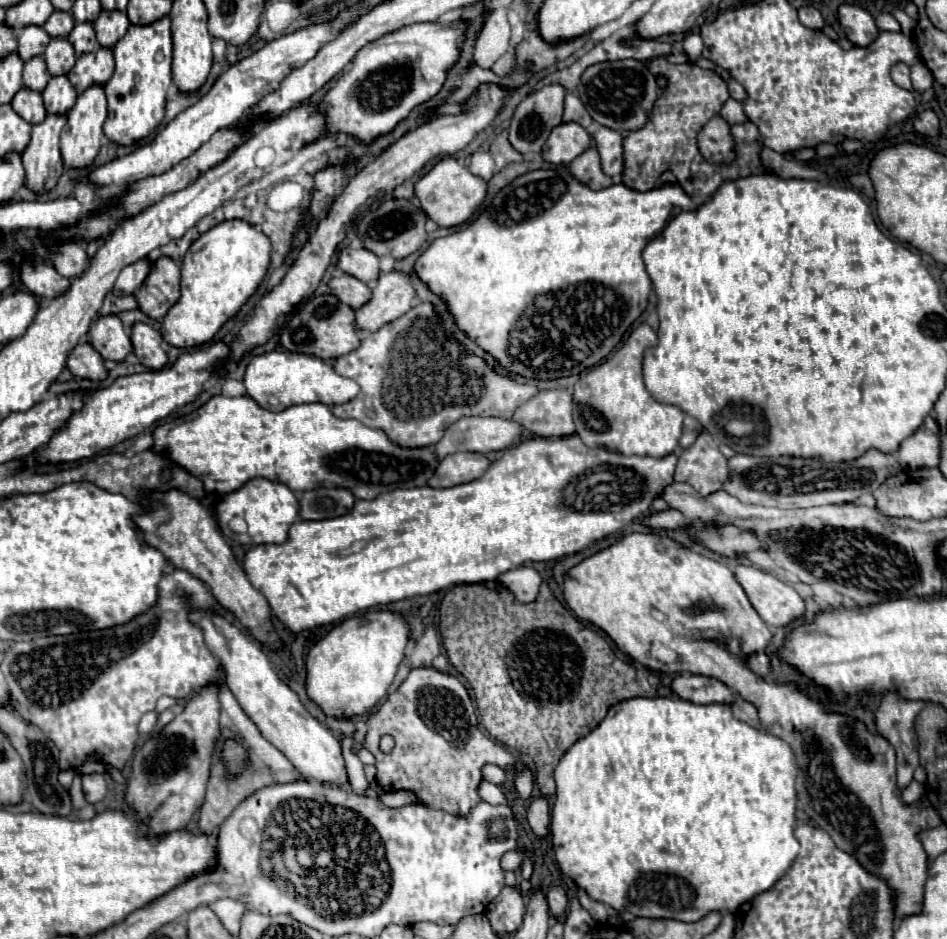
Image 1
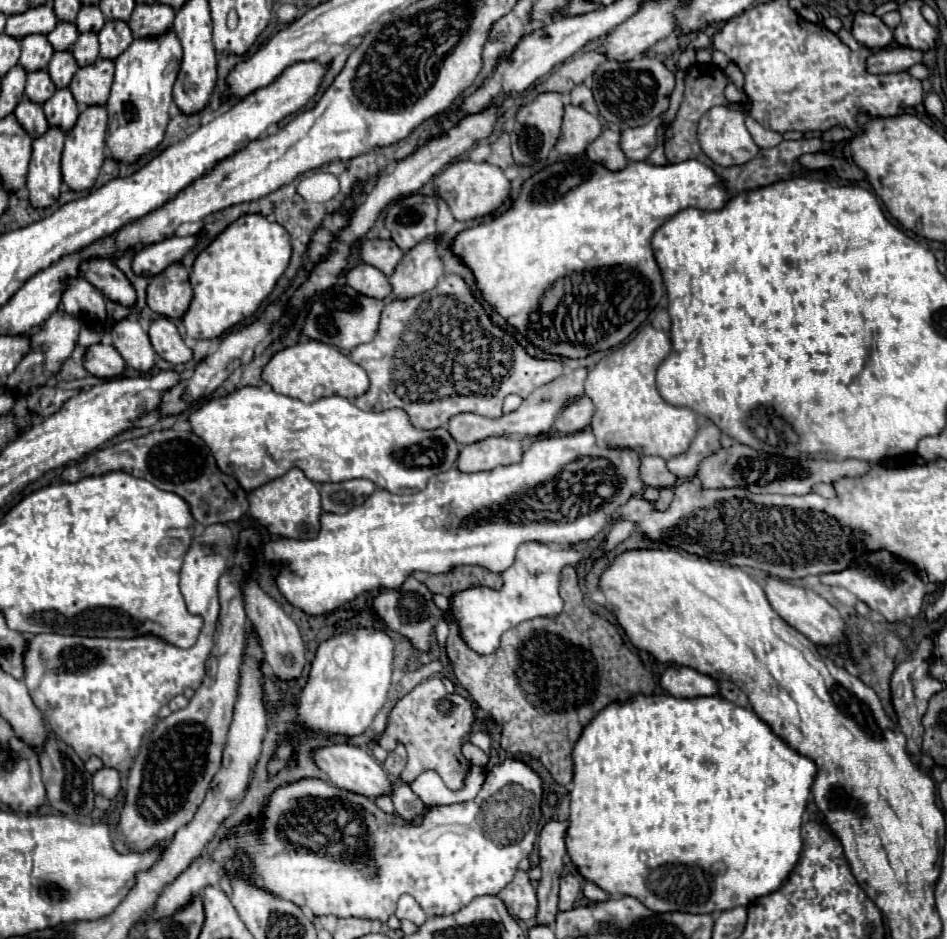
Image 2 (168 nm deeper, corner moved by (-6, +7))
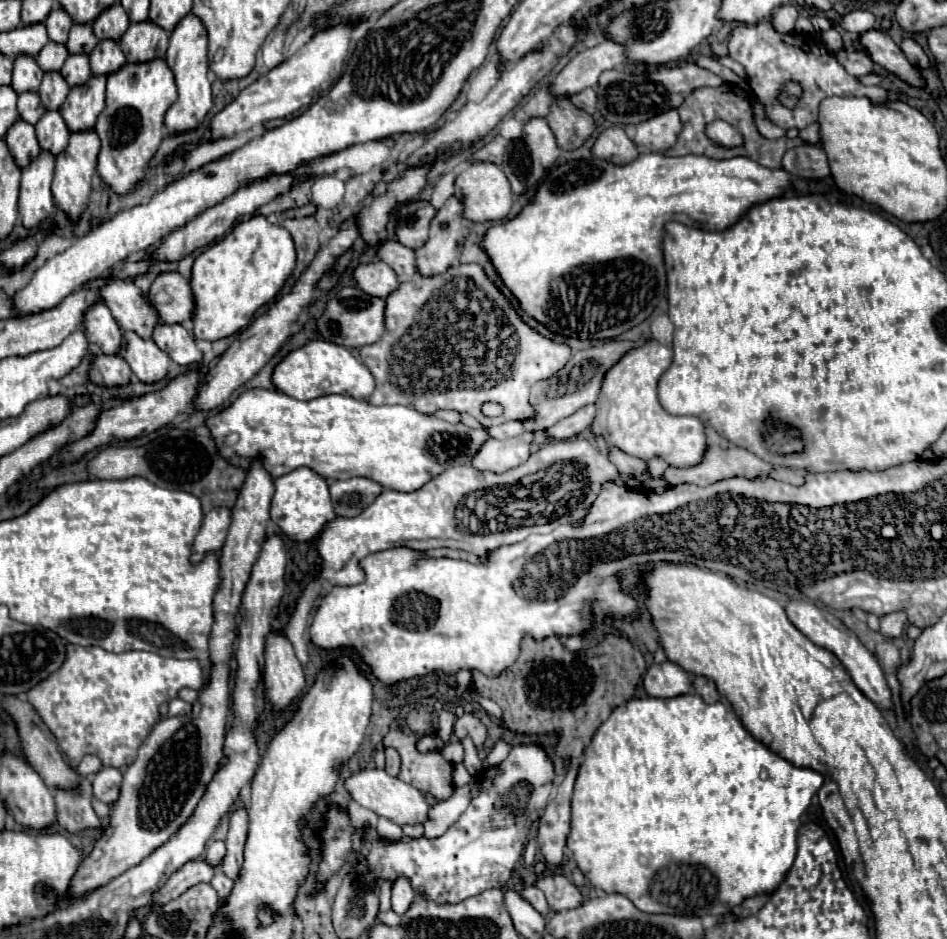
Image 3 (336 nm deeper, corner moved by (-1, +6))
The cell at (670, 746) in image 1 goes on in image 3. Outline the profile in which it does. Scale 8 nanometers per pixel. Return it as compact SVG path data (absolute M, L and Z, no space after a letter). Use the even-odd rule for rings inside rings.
M685 693L671 699L629 699L625 705L613 709L611 717L595 731L591 745L585 749L585 761L581 761L579 775L575 781L575 793L571 803L571 833L567 837L567 847L573 851L577 867L583 871L585 879L595 889L603 889L605 893L621 893L629 897L633 905L645 913L721 917L735 905L741 905L747 897L771 893L777 889L777 885L783 881L785 873L791 869L795 861L801 815L809 809L811 799L821 789L823 781L825 777L821 777L821 773L813 769L795 767L793 763L785 761L771 749L767 749L763 743L755 741L737 719L731 705L723 705L721 701L707 705L697 693Z

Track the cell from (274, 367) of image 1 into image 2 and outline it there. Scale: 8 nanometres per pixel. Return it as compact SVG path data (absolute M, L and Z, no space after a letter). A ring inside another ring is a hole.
M298 342L284 350L278 350L262 370L262 380L270 384L270 388L278 394L298 398L302 402L316 402L324 396L344 396L354 400L368 390L368 376L364 368L354 364L348 356L344 356L338 348L322 344L322 342Z

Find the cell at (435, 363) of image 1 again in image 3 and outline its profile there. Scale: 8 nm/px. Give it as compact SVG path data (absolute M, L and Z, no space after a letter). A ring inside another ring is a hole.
M475 263L449 267L445 273L433 277L417 275L413 281L401 283L385 301L385 335L377 343L361 347L361 359L377 381L377 387L369 397L369 403L373 405L401 403L421 413L455 409L473 415L483 427L493 427L505 421L525 421L535 413L529 403L531 385L555 375L571 357L569 345L557 343L529 327L501 289L487 277L483 267ZM485 401L501 403L503 415L495 419L485 417L481 413Z

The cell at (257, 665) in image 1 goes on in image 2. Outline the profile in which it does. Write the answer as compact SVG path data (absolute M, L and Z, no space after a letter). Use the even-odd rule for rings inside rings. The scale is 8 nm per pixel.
M330 744L330 746L320 746L312 750L312 760L314 764L328 776L328 780L344 790L356 792L356 794L364 794L368 798L374 798L382 792L390 794L390 778L388 774L384 774L382 766L374 760L374 756L358 746L350 746L350 744Z

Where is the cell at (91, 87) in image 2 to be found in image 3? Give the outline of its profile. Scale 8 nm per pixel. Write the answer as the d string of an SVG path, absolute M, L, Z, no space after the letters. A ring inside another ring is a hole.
M91 77L87 83L73 87L61 107L61 115L69 131L93 129L99 113L105 109L105 77Z

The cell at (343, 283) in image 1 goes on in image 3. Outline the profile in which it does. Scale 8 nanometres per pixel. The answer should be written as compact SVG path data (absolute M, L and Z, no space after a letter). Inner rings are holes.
M383 261L357 265L353 275L357 279L359 289L373 295L373 297L385 299L389 293L393 293L399 287L397 273Z

